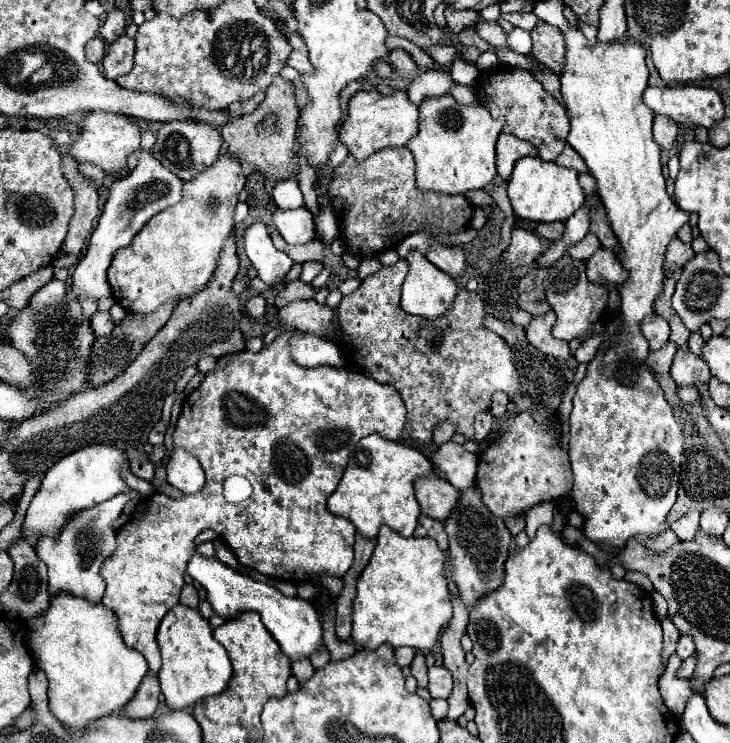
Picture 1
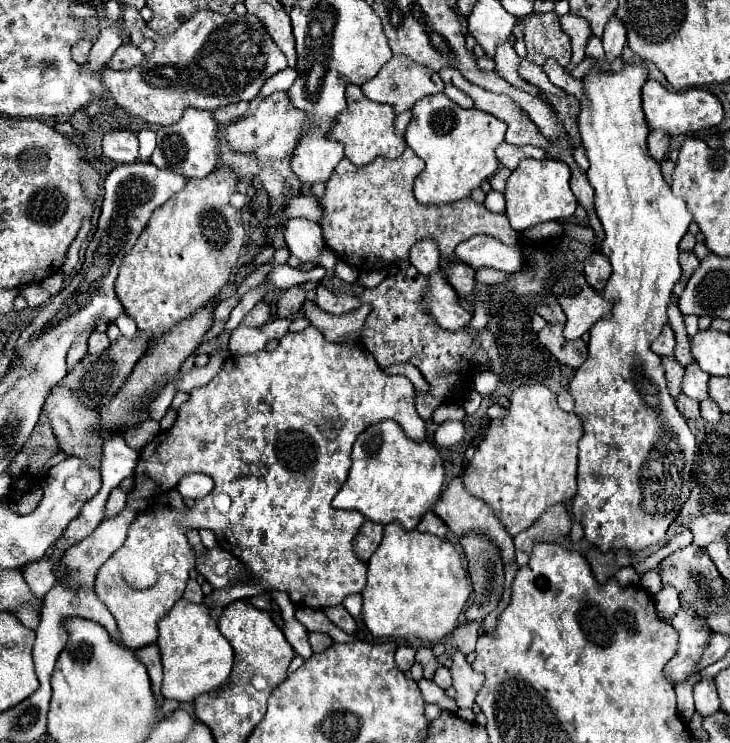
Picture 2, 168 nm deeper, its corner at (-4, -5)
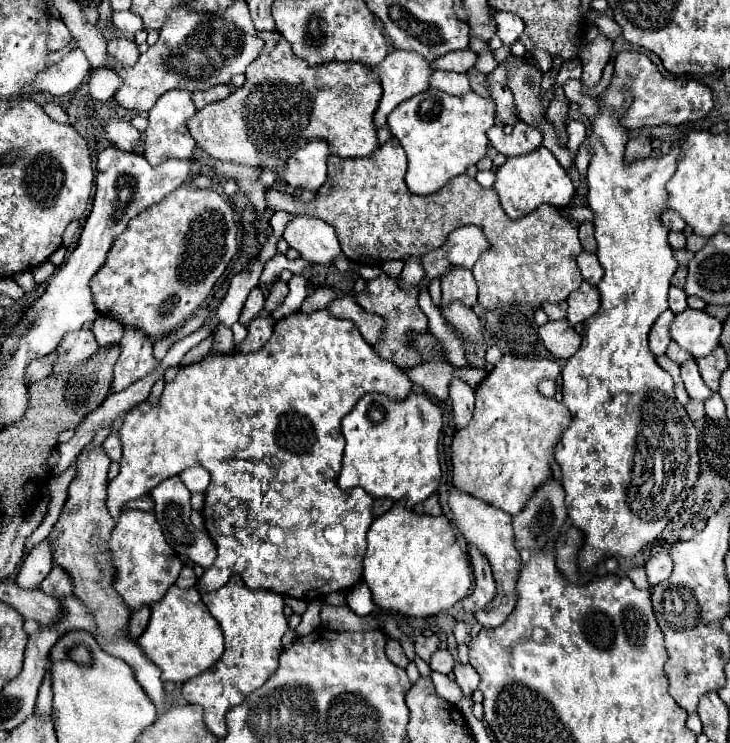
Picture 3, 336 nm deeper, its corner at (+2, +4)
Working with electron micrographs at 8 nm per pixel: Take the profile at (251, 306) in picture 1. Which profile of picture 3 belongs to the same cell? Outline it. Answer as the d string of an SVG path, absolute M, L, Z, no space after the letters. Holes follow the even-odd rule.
M254 287L244 303L244 309L242 309L242 315L240 315L240 323L242 325L248 325L252 319L256 319L264 309L264 295L260 291L260 287Z

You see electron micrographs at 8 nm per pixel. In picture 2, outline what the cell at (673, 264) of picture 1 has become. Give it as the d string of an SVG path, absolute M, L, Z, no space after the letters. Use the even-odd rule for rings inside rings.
M680 252L678 262L680 262L680 266L682 266L682 276L680 276L680 280L676 282L676 286L674 286L674 294L676 294L676 296L680 296L680 292L686 288L690 276L692 276L692 272L694 272L694 270L698 268L698 264L700 264L698 258L694 256L694 252Z

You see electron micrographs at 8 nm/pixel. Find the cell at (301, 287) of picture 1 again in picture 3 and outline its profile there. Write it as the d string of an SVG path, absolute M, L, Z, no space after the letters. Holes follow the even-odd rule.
M278 279L278 281L272 285L272 289L270 289L270 295L268 295L268 299L266 299L266 307L264 307L264 309L266 309L268 313L272 313L276 307L280 307L280 305L284 303L286 295L288 295L288 285Z

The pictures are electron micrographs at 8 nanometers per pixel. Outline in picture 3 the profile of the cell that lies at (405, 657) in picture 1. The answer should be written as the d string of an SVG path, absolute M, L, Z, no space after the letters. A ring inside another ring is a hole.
M390 639L388 643L386 643L386 655L388 655L388 659L394 663L394 665L398 665L398 667L406 667L408 663L410 663L410 659L404 655L404 651L402 651L402 645L400 645L400 641L396 641L396 639Z

